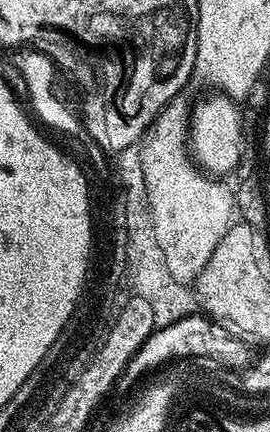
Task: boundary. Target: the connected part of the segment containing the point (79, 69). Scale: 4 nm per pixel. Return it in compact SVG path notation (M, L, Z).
M43 23L43 31L40 32L39 48L42 52L50 56L53 62L62 70L69 69L72 77L83 87L81 99L83 101L83 109L81 107L82 124L88 131L95 136L96 141L102 148L108 149L111 141L107 136L107 128L109 123L114 123L115 119L123 121L123 110L120 110L120 104L123 103L123 96L127 95L128 87L131 85L131 75L134 74L134 59L132 55L131 43L122 42L93 42L88 46L88 40L83 39L82 35L75 37L75 31L69 31L67 27L56 27L55 23Z

